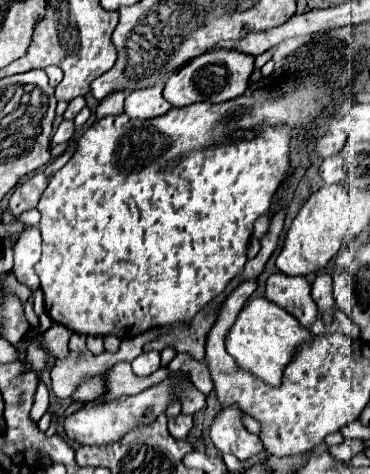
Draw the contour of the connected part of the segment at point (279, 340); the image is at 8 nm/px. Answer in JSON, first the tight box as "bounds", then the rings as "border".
{"bounds":[225,298,313,386],"border":[[[255,298],[249,300],[249,304],[239,312],[231,332],[225,338],[225,346],[241,370],[251,372],[269,386],[279,386],[283,380],[283,370],[295,358],[297,348],[311,340],[313,334],[301,328],[299,320],[285,312],[281,306],[273,304],[267,298]]]}

